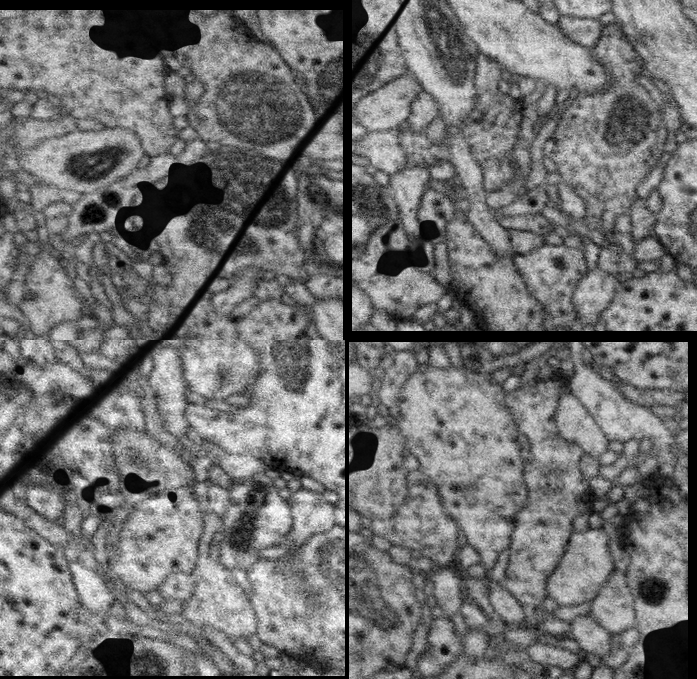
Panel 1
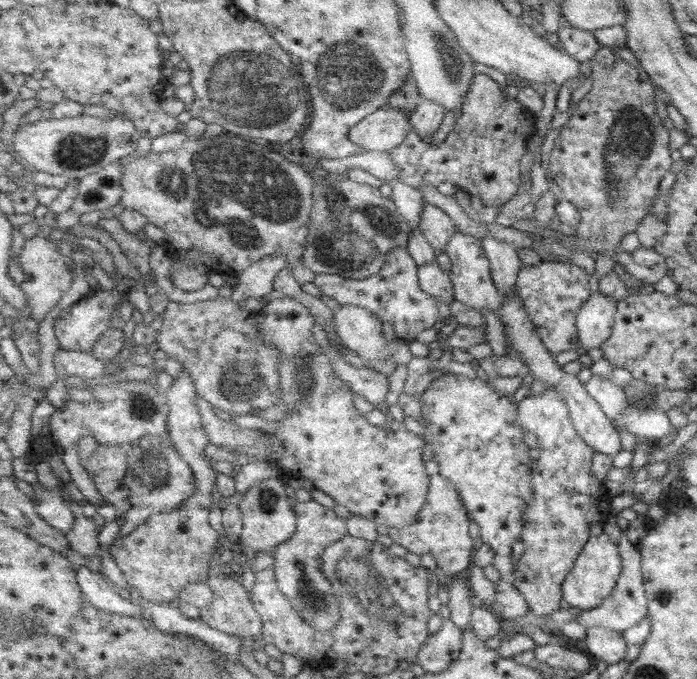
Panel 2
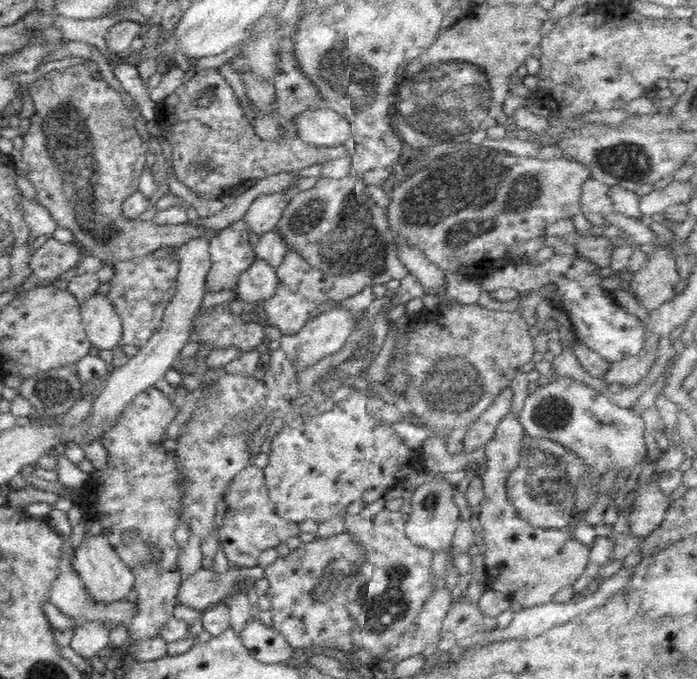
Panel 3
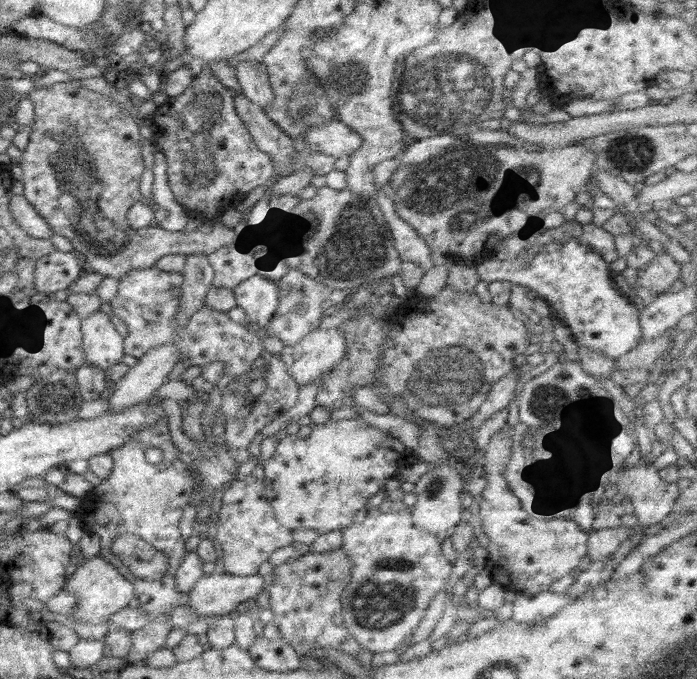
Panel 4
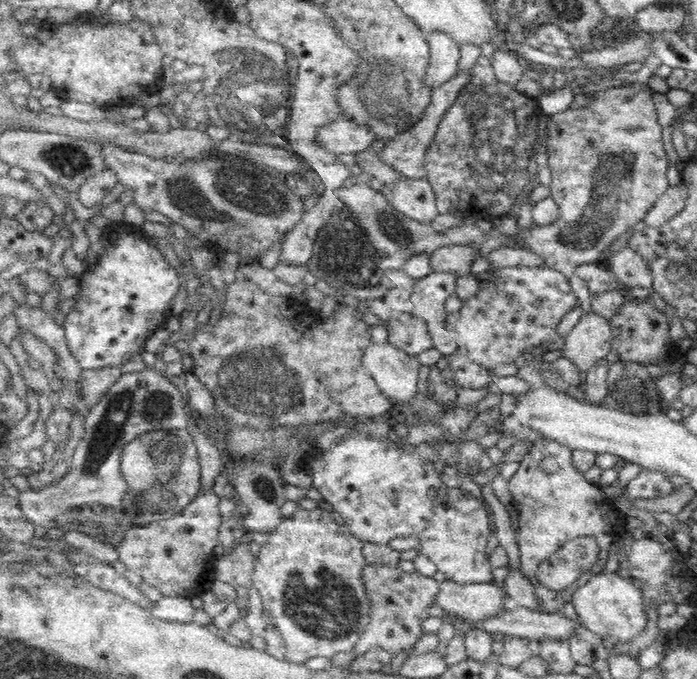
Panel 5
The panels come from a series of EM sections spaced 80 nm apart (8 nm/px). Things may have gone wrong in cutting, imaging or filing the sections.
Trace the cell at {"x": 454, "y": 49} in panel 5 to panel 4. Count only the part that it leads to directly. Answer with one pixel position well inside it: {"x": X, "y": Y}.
{"x": 253, "y": 83}

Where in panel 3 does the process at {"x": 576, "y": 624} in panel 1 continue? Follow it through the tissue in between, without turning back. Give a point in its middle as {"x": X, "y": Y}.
{"x": 86, "y": 642}

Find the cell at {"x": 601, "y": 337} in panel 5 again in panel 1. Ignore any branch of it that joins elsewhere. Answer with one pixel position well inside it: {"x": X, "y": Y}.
{"x": 594, "y": 296}

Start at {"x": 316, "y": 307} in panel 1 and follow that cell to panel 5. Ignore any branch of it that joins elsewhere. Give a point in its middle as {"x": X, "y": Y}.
{"x": 397, "y": 372}

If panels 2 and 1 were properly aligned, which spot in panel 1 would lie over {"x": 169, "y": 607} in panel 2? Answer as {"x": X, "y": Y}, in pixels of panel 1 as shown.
{"x": 157, "y": 597}

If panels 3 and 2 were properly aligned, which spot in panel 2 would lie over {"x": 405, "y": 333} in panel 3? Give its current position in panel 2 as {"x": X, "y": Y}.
{"x": 291, "y": 325}

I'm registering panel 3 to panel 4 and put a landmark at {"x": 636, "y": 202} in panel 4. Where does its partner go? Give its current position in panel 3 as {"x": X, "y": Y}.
{"x": 636, "y": 210}

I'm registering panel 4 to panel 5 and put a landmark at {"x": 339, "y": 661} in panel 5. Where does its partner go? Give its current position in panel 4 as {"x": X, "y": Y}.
{"x": 364, "y": 654}

